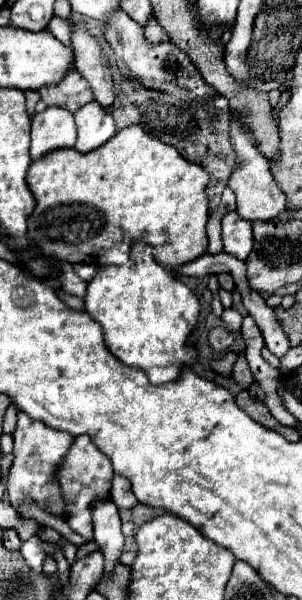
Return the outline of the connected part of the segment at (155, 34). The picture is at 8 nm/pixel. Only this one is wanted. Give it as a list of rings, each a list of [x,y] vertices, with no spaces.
[[[151,19],[151,21],[145,25],[145,35],[147,35],[147,39],[149,39],[151,43],[157,43],[157,41],[161,41],[161,39],[169,41],[167,33],[163,31],[163,27],[161,27],[155,19]]]

